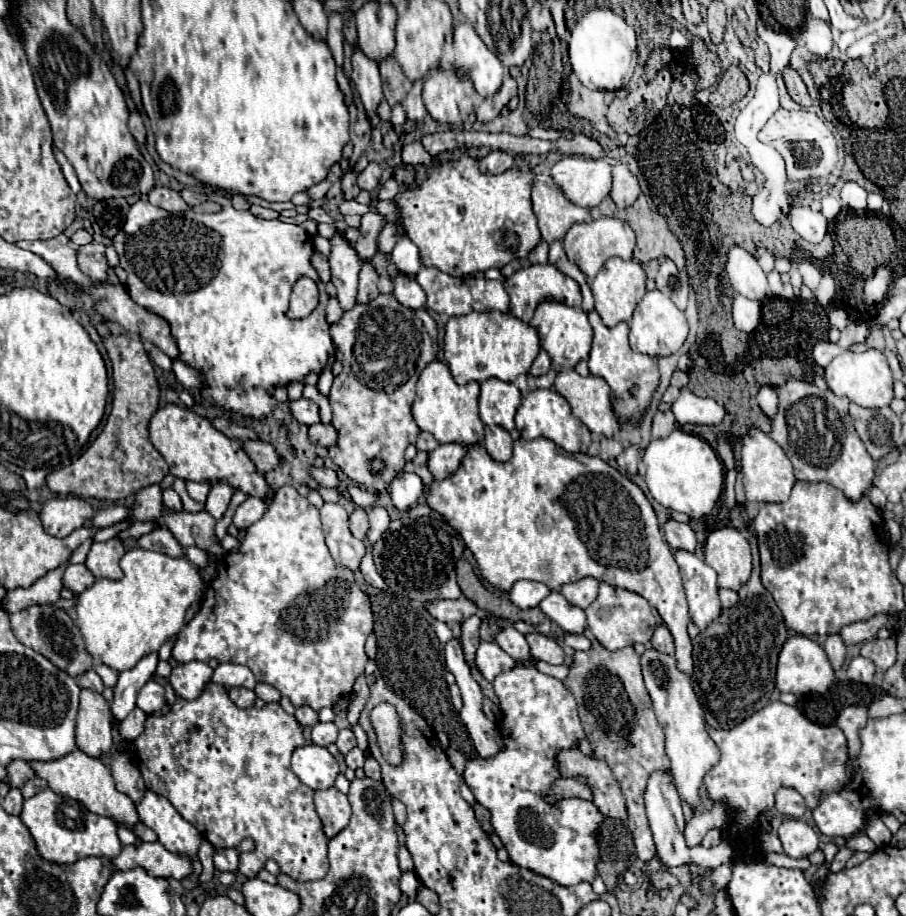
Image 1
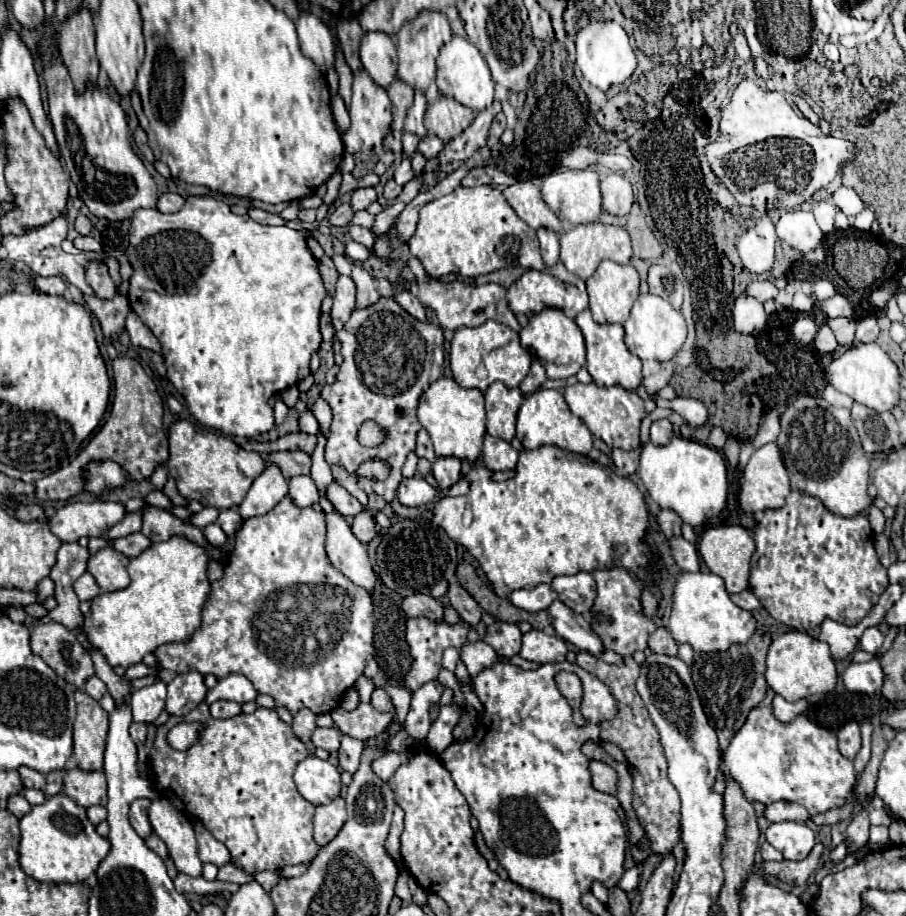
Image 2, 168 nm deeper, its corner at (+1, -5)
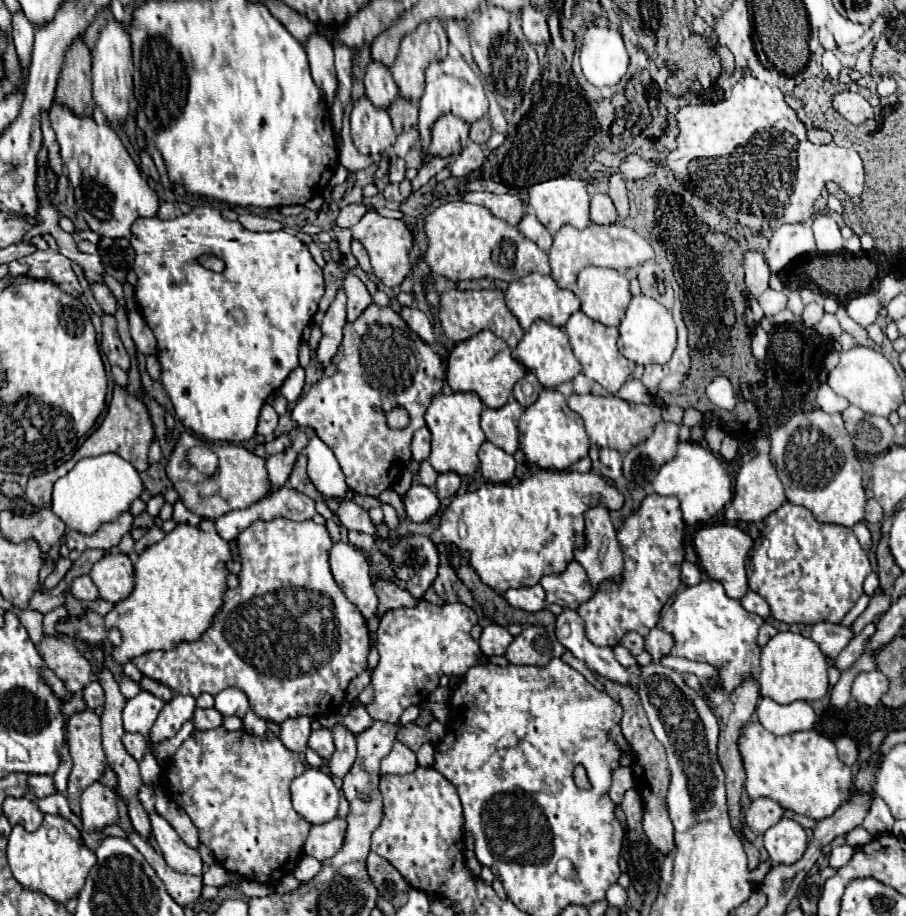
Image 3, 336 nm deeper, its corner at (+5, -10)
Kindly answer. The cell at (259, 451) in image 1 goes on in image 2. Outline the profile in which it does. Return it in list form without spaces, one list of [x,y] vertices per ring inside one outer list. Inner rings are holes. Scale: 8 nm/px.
[[[290,450],[290,452],[272,452],[270,460],[284,472],[286,478],[298,476],[298,474],[310,474],[310,456],[302,450]]]

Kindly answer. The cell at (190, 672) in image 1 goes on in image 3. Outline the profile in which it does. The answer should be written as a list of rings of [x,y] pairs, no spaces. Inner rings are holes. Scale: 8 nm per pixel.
[[[174,693],[174,697],[160,711],[160,715],[150,731],[150,739],[154,741],[154,745],[164,739],[174,737],[180,731],[182,723],[192,717],[194,709],[196,709],[196,699],[192,695]]]

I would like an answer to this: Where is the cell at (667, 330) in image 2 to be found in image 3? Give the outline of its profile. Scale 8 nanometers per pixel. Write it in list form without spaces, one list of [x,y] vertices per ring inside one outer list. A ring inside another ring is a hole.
[[[646,295],[632,297],[632,301],[626,309],[626,315],[620,323],[618,349],[626,359],[630,359],[638,365],[650,365],[650,363],[664,365],[664,363],[668,363],[674,349],[676,349],[676,323],[672,319],[672,313],[666,307],[662,307],[656,299],[650,299]]]

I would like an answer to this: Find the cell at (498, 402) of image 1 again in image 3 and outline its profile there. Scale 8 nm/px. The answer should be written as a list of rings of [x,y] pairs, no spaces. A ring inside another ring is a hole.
[[[510,399],[504,407],[500,409],[490,409],[484,407],[482,411],[482,431],[490,443],[496,447],[504,449],[506,453],[514,453],[518,449],[518,431],[516,431],[516,421],[524,413],[522,405],[516,399]]]

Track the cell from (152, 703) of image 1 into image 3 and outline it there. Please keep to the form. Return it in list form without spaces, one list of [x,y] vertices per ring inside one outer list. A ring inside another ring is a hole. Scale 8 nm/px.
[[[140,691],[136,697],[126,701],[124,707],[124,729],[130,733],[148,735],[164,701],[148,691]]]

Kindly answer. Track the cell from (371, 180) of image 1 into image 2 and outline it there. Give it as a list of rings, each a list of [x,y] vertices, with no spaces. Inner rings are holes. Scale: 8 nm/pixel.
[[[358,188],[358,190],[352,192],[350,206],[352,206],[354,212],[366,210],[372,202],[376,202],[376,192],[374,192],[374,188]]]

